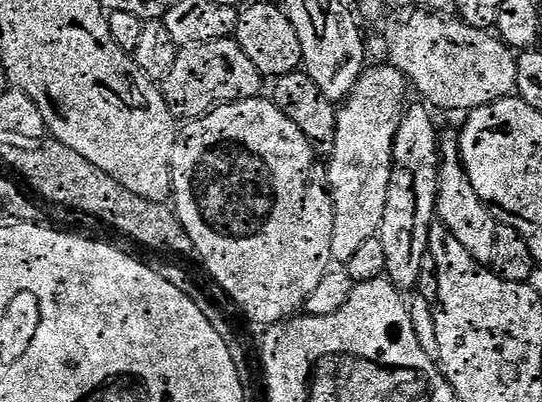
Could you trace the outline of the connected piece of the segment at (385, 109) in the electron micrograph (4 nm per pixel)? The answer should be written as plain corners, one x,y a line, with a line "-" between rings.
392,64
384,65
366,69
337,112
335,144
327,158
329,195
333,197
331,256
337,264
349,262
363,243
378,237
383,224
393,145
407,109
405,97
411,94
411,83
403,71

